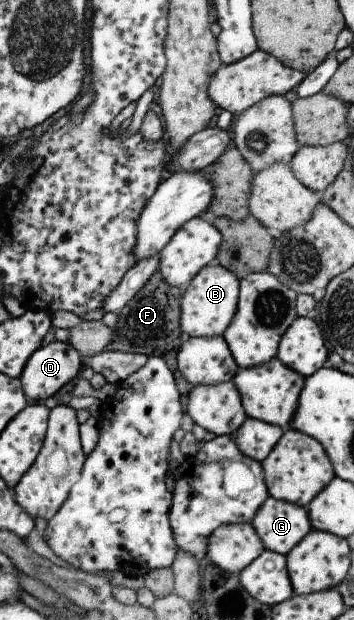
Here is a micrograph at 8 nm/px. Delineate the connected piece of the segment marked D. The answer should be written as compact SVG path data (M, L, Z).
M53 340L47 345L42 345L29 355L18 377L23 394L35 402L48 399L63 385L72 383L72 377L76 377L81 365L80 354L68 342Z

